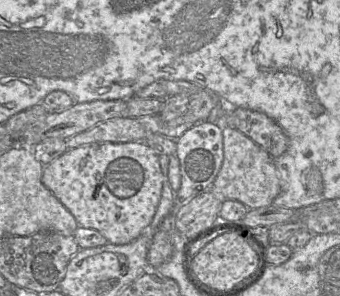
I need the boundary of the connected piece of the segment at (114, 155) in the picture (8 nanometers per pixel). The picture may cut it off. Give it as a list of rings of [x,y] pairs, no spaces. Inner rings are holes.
[[[146,142],[101,143],[68,149],[43,167],[43,185],[70,211],[80,227],[95,229],[113,245],[137,239],[151,224],[163,190],[159,156]]]

